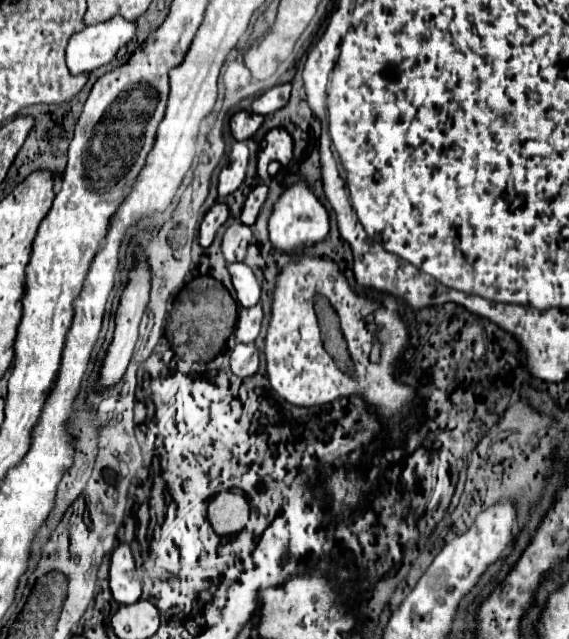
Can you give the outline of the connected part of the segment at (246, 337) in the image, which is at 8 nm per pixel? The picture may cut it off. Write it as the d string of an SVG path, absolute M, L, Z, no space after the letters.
M260 305L240 309L234 335L240 343L252 343L260 333L260 325L262 325L262 307Z

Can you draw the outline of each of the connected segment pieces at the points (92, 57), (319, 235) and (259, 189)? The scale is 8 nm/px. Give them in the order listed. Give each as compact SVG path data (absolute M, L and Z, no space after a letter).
M112 17L106 23L90 25L76 31L66 47L66 65L72 75L90 73L116 57L116 51L134 37L136 25L122 17Z
M298 181L280 195L280 199L274 203L272 215L268 219L268 231L270 231L270 241L274 243L274 247L282 249L282 251L290 251L300 245L306 245L306 247L316 245L318 241L322 241L328 235L328 231L330 231L328 213L324 209L322 201L312 191L308 181Z
M256 183L250 189L250 193L248 193L248 197L242 205L242 213L240 213L240 221L244 225L254 225L254 221L258 217L258 211L260 211L262 203L266 201L266 195L268 195L268 187L264 183Z

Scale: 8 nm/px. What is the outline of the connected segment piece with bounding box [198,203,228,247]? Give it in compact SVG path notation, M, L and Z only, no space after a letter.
M218 203L218 205L214 205L214 207L206 213L206 217L204 217L202 225L200 225L200 239L198 239L202 247L208 247L208 245L214 241L216 231L220 229L220 225L222 225L226 219L228 219L228 205L226 205L226 203Z

